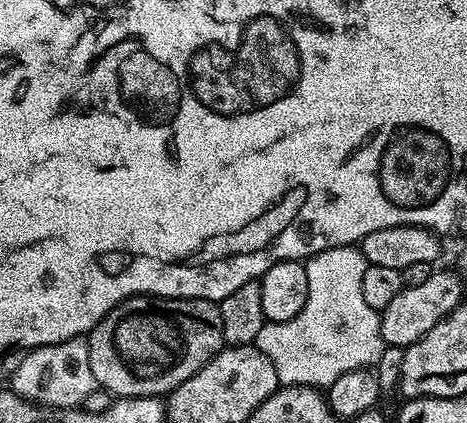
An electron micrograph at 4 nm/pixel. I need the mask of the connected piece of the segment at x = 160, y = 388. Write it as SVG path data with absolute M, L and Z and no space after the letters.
M130 296L106 314L93 326L86 336L90 350L90 370L94 370L97 385L113 397L158 396L172 392L186 382L202 366L208 363L225 347L222 334L222 314L210 300L170 300L163 296Z

